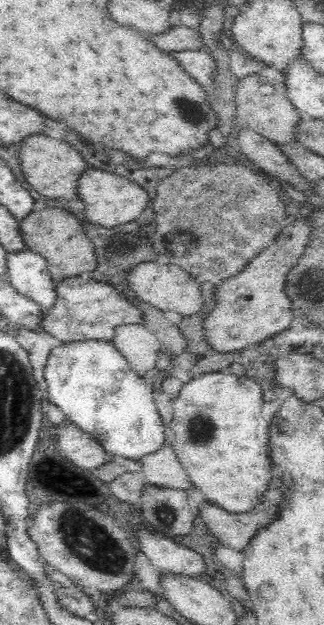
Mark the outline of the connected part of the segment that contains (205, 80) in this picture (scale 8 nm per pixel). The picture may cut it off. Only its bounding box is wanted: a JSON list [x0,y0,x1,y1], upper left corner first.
[171,49,217,87]

